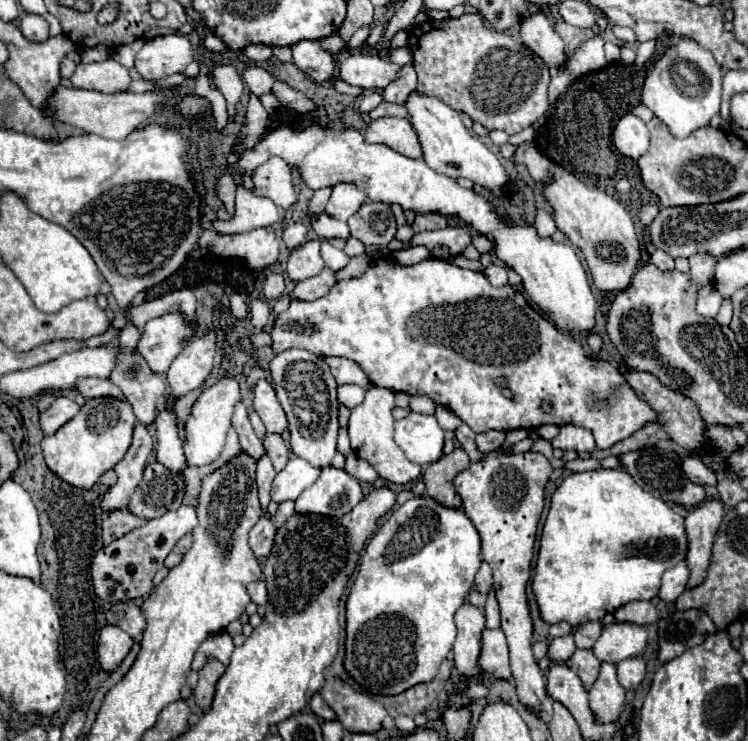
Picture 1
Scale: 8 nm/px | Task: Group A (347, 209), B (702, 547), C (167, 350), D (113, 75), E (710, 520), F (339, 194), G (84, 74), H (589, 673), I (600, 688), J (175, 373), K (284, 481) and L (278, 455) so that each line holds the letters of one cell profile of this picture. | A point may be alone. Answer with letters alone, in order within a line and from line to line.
A F
B E
C
D G
H
I
J
K
L

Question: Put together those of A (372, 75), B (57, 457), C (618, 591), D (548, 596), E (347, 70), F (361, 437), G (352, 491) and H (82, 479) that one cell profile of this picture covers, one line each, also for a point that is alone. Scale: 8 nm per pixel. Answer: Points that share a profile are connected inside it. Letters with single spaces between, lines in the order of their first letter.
A E
B H
C D
F
G

